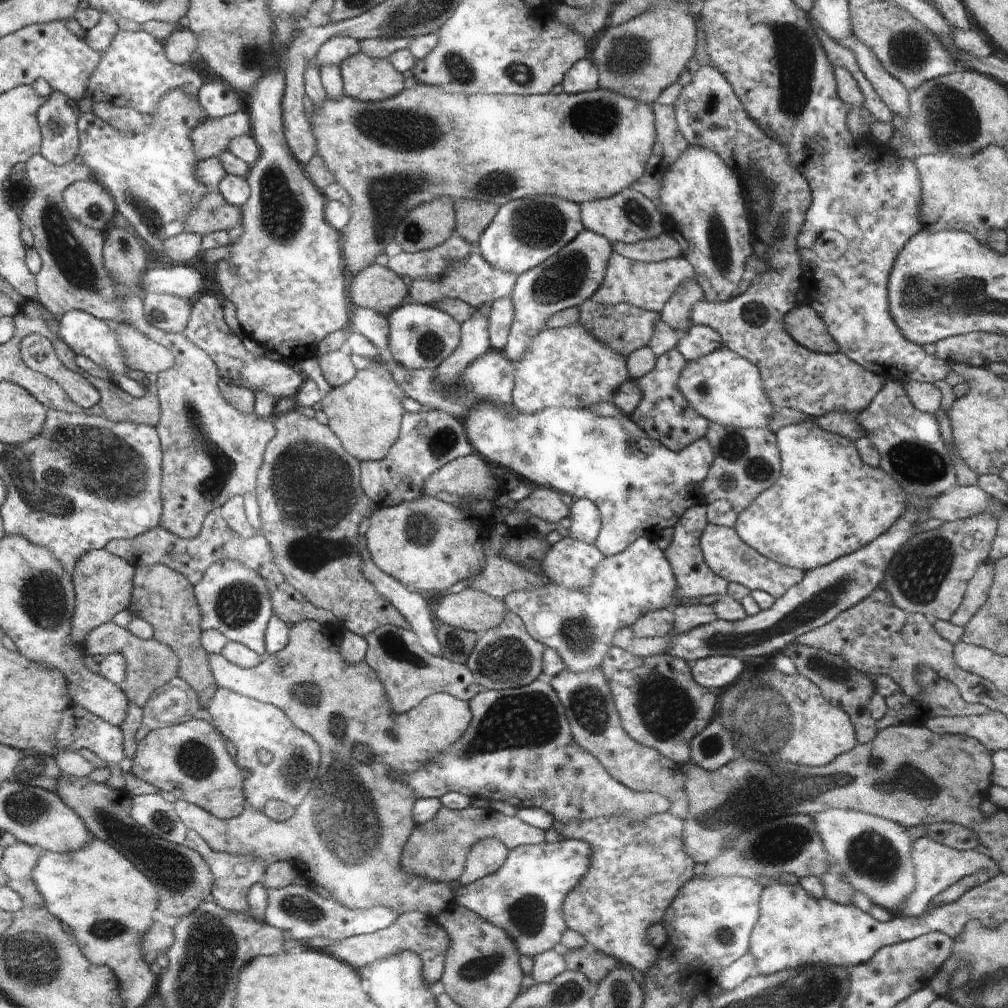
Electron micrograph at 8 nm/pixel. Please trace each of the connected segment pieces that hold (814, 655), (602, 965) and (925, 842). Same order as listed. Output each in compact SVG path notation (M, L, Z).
M796 642L788 644L784 654L794 662L802 677L806 677L821 690L824 699L839 707L850 717L859 744L870 742L876 736L877 721L871 715L871 696L876 693L872 675L868 676L859 671L842 655L807 647Z
M587 943L581 949L566 954L565 959L567 960L567 970L582 972L596 986L609 972L616 968L616 963L620 962L613 956L598 952Z
M918 838L916 846L914 846L916 854L914 854L916 886L910 897L903 903L903 910L898 915L908 915L909 917L919 917L926 912L929 904L936 895L945 891L951 884L957 880L962 880L968 875L980 873L981 870L988 870L992 876L996 876L1000 870L995 864L996 858L992 854L985 855L975 849L967 851L952 850L944 844L936 844L936 840L932 838Z

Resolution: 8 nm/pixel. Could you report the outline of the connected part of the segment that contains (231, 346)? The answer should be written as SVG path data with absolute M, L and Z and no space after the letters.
M201 294L198 302L192 308L190 324L186 328L186 337L197 347L207 351L214 359L216 366L219 367L221 379L225 379L232 385L246 387L254 394L261 391L273 396L277 401L279 398L288 398L298 392L298 386L302 386L302 373L298 380L296 367L284 364L282 361L271 360L266 355L253 355L245 349L244 342L232 333L228 324L224 321L222 314L223 299L214 294Z

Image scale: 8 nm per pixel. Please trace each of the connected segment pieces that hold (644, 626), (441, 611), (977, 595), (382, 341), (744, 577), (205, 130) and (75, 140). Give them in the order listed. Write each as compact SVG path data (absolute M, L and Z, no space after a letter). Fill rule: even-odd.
M672 608L656 609L640 615L630 627L639 637L664 637L675 628L675 616Z
M476 589L437 597L432 614L437 624L475 632L481 636L500 626L509 610L503 600Z
M988 558L975 568L974 576L968 582L968 588L965 588L965 595L960 606L948 621L961 627L968 624L974 613L986 602L992 583L993 562Z
M357 307L352 315L352 324L347 328L348 333L360 333L374 346L387 348L389 322L384 315L374 312L368 307Z
M707 523L700 537L700 546L704 560L712 572L719 574L728 582L738 582L738 584L746 586L748 590L764 591L773 596L774 600L780 598L791 586L798 584L805 575L805 572L801 570L781 565L763 557L757 550L744 544L733 528Z
M240 109L224 118L206 118L191 130L191 142L199 160L217 157L227 149L232 138L250 132L248 111Z
M58 91L48 96L46 104L43 104L37 112L37 121L42 131L41 155L55 165L65 165L74 160L79 150L79 138L77 135L77 120L80 112L76 100L72 100Z

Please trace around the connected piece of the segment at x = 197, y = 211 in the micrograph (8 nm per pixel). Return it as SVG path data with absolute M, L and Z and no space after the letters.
M214 188L208 190L199 200L199 204L184 216L183 230L203 237L216 231L232 231L233 226L240 225L242 221L241 208L232 206Z

